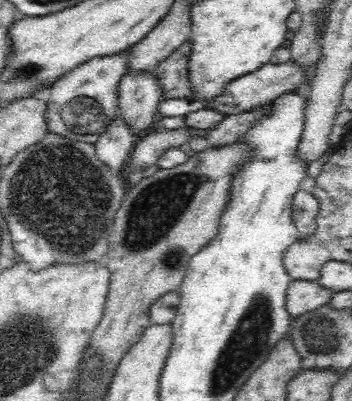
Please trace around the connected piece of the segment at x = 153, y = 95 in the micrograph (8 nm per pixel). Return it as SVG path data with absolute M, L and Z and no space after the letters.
M154 72L126 73L118 84L118 117L122 117L138 137L153 124L162 101L162 87Z

